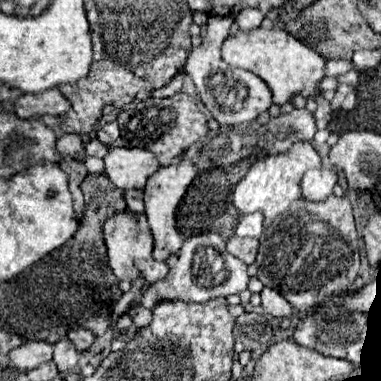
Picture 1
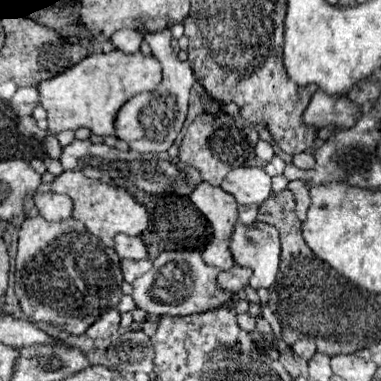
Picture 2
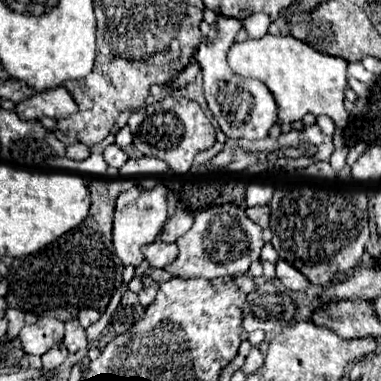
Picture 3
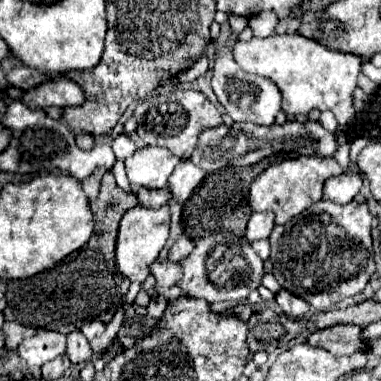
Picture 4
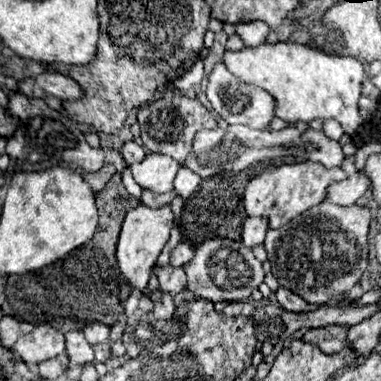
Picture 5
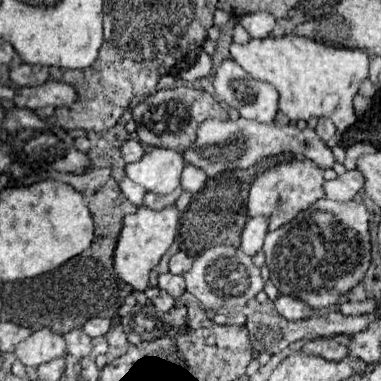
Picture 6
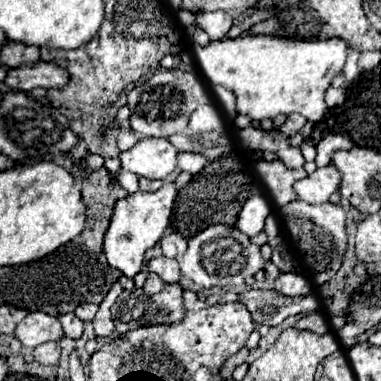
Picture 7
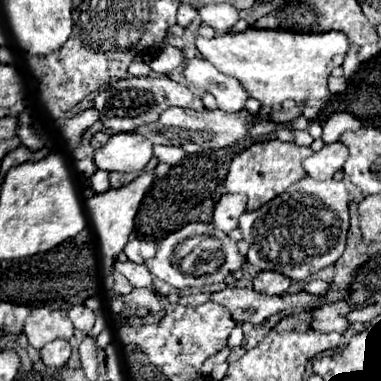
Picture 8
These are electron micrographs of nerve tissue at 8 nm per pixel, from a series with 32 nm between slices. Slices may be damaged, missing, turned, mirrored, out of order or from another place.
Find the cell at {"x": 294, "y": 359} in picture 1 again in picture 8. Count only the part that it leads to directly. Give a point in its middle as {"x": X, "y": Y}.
{"x": 278, "y": 364}

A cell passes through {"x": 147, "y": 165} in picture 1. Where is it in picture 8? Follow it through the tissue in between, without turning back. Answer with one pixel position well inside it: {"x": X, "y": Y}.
{"x": 125, "y": 152}

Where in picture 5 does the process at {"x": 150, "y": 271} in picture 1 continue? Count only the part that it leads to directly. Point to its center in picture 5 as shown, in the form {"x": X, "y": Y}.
{"x": 172, "y": 281}

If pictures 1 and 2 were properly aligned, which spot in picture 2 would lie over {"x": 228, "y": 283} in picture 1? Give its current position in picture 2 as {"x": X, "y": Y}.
{"x": 154, "y": 300}

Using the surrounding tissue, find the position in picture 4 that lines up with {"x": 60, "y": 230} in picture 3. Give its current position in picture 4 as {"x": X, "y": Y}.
{"x": 62, "y": 252}

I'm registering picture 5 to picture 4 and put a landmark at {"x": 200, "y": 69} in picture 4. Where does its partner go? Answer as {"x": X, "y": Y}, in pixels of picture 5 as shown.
{"x": 195, "y": 74}

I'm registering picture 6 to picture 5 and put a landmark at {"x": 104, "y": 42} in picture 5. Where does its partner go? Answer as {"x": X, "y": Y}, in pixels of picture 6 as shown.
{"x": 108, "y": 43}

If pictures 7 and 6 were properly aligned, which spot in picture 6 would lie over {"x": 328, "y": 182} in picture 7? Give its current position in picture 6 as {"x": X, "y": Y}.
{"x": 355, "y": 183}

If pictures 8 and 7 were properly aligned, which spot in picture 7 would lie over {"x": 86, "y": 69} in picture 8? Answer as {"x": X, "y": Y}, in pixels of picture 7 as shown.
{"x": 120, "y": 59}

